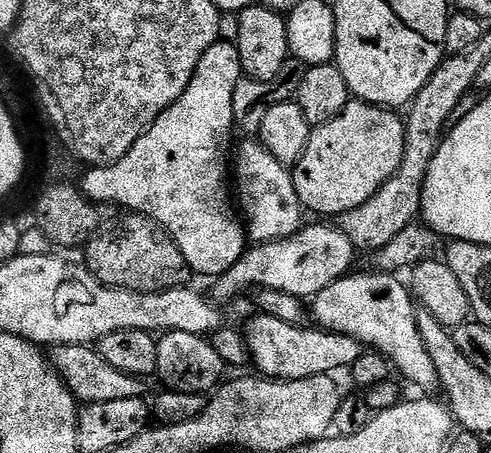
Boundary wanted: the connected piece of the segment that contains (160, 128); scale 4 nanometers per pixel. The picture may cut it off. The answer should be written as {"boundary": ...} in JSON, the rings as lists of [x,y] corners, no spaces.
{"boundary":[[[224,38],[217,39],[210,50],[202,54],[202,62],[198,62],[198,70],[194,70],[194,78],[180,99],[148,127],[136,145],[117,164],[93,167],[85,174],[82,183],[84,195],[97,205],[121,204],[129,213],[148,216],[160,225],[172,237],[178,250],[182,250],[182,258],[186,258],[189,268],[197,277],[219,278],[226,275],[246,251],[245,225],[238,219],[230,203],[229,189],[228,192],[224,189],[224,183],[230,180],[228,143],[232,140],[236,123],[234,86],[238,86],[241,79],[240,52],[235,43],[228,41],[227,44]]]}

